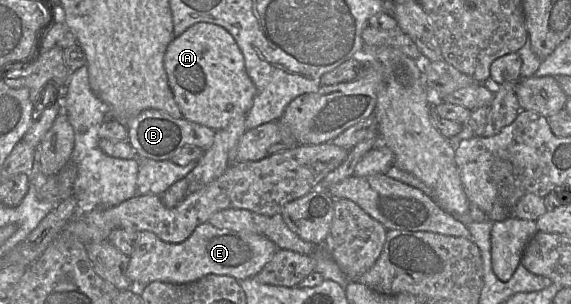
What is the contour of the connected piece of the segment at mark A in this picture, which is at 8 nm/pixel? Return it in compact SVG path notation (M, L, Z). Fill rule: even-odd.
M195 23L175 37L167 47L164 67L174 98L189 121L218 131L252 108L256 86L247 74L236 40L220 25Z

